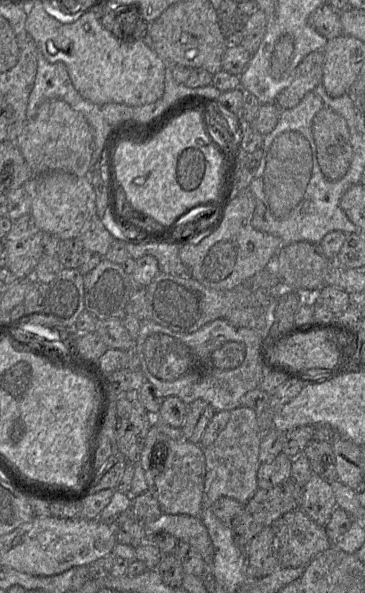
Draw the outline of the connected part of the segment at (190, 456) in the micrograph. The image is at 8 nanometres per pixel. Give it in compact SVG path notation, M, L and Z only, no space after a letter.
M186 439L170 440L166 462L154 480L161 512L199 516L202 510L205 473L204 448Z

